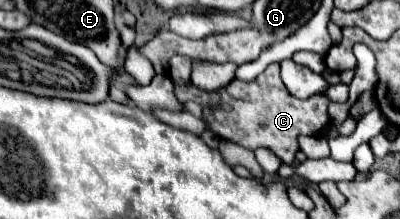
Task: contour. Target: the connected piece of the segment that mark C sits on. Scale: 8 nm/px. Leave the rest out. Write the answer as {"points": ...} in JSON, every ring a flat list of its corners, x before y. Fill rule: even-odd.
{"points":[[269,64,265,68,265,72,261,72,251,82,233,80,227,86,223,86,223,90,217,90,217,92,199,90,197,86,191,86,191,82,185,82,185,84,173,82,173,86,175,86,175,96,181,104,187,100,193,100,203,106,203,116,219,138,231,140,247,150,269,148,285,164,295,162,295,154,299,150,297,138,301,134,303,136,321,136,323,134,321,130,325,130,331,122,331,118,327,114,329,98,323,94,315,94,313,98,307,98,307,100,293,98,279,78,279,64],[217,102,223,102,223,104,227,102,231,106,231,112,205,110,205,104,217,104]]}

